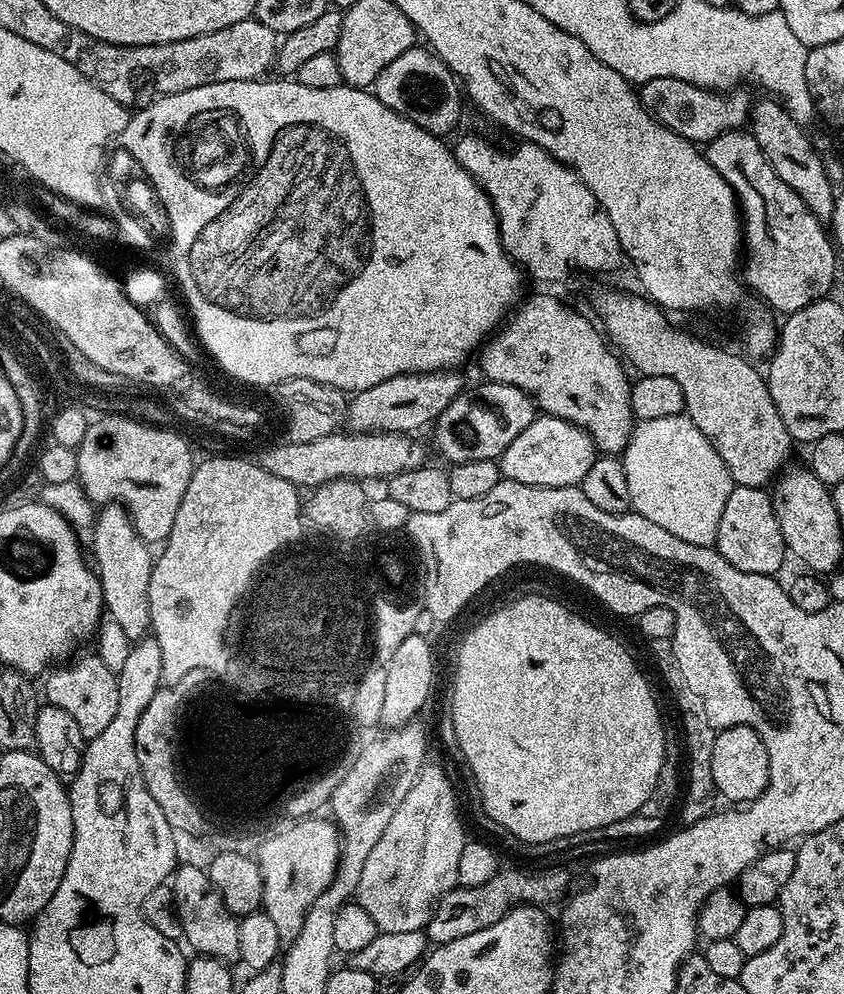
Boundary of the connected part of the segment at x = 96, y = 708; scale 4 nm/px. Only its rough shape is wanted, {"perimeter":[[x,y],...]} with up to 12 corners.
{"perimeter":[[79,656],[43,677],[47,703],[85,741],[118,714],[116,672]]}

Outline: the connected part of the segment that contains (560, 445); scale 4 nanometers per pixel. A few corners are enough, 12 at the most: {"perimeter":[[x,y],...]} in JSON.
{"perimeter":[[537,415],[498,458],[526,486],[575,488],[597,459],[586,430]]}

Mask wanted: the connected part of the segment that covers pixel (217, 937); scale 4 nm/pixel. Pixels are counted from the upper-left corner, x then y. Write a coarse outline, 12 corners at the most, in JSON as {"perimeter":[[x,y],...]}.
{"perimeter":[[201,865],[170,883],[183,943],[235,961],[240,922]]}

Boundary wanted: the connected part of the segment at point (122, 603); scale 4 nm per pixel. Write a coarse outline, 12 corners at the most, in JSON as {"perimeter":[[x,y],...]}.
{"perimeter":[[124,505],[90,529],[107,615],[128,642],[150,622],[153,549]]}

